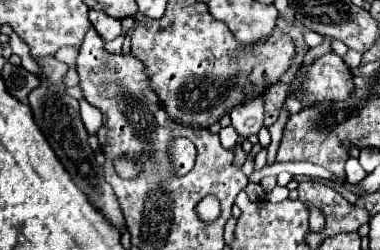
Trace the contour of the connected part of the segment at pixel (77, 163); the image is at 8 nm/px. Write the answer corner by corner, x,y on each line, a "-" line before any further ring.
41,59
41,67
45,69
45,75
41,77
41,87
31,91
31,95
29,95
29,107
33,111
33,119
35,119
37,127
41,129
41,133
45,135
51,149
55,151
61,165
67,169
67,173
75,181
75,185
87,195
89,203
113,227
117,227
119,233
123,233
125,231
125,221
123,221
121,207
117,203
117,197
113,195
113,189
109,187
109,183
103,177
101,165
95,161
93,149
87,145
87,131
85,131
85,127
81,123
81,117
79,117
79,103
65,93
63,77
69,71
69,65
61,63
57,59

